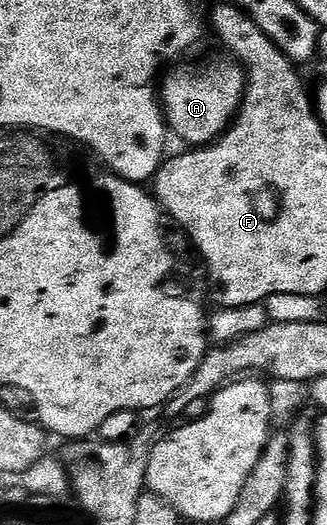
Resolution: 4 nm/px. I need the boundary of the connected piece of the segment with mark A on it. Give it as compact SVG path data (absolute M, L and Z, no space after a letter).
M236 61L209 62L202 70L192 70L189 66L181 66L173 70L165 78L165 83L160 83L159 98L163 103L163 113L167 119L167 126L186 142L186 147L200 148L208 146L214 140L221 137L237 117L237 111L241 109L245 101L245 87L247 74Z

